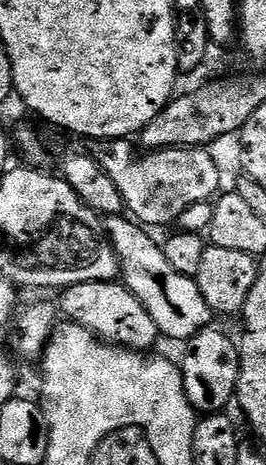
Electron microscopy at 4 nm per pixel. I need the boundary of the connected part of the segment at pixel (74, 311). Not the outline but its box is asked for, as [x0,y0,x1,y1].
[60,280,160,351]

